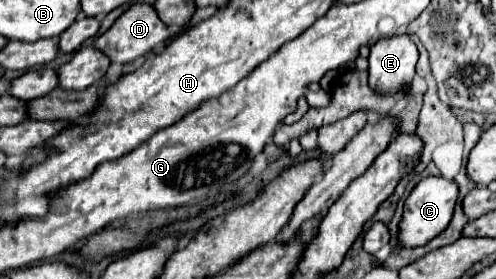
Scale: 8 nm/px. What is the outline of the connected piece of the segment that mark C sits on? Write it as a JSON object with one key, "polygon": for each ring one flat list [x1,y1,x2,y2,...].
{"polygon":[[424,177,410,193,410,197,404,203,404,219,400,223,400,233,398,239,404,247,418,247,418,245,426,245,432,237,436,237,438,233,442,233,454,213,456,207,456,199,458,199,458,185,456,181,444,179,444,177]]}

